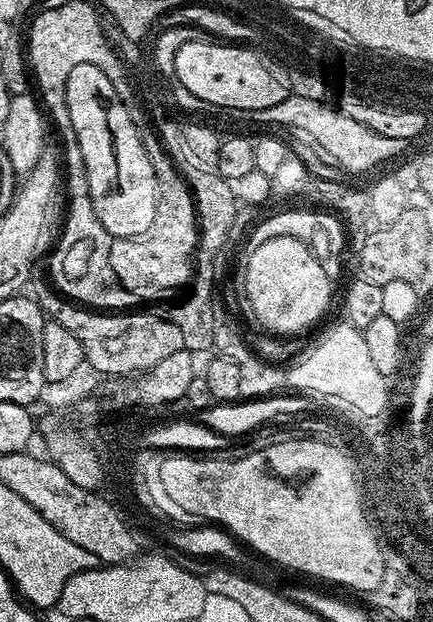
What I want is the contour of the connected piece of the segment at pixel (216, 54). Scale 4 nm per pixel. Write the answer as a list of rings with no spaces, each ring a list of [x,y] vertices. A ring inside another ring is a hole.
[[[203,41],[182,45],[180,51],[176,53],[173,78],[178,87],[183,87],[190,94],[195,94],[200,101],[208,103],[214,109],[215,107],[227,107],[230,111],[243,111],[243,113],[263,111],[276,105],[281,99],[285,99],[288,94],[268,73],[268,69],[249,46],[227,45],[222,41]]]

